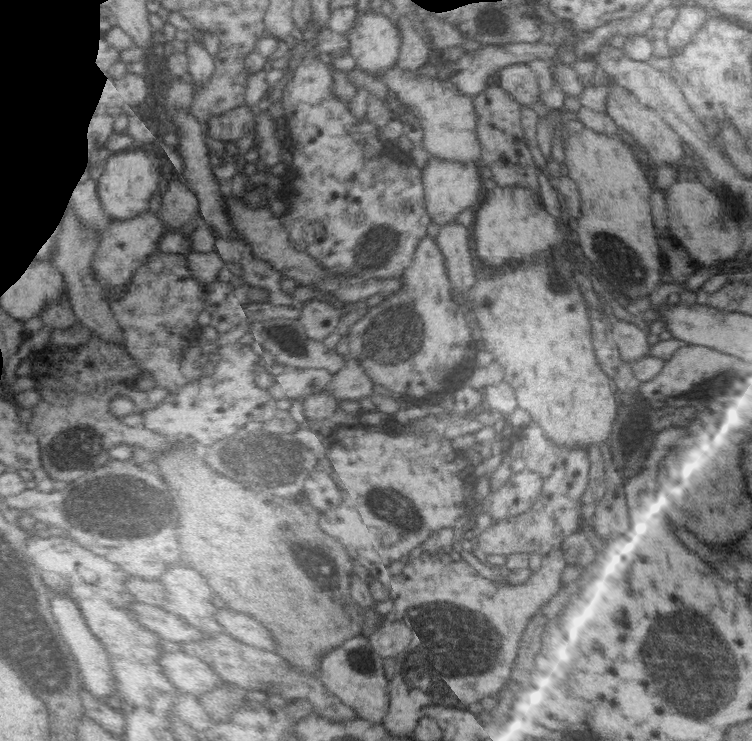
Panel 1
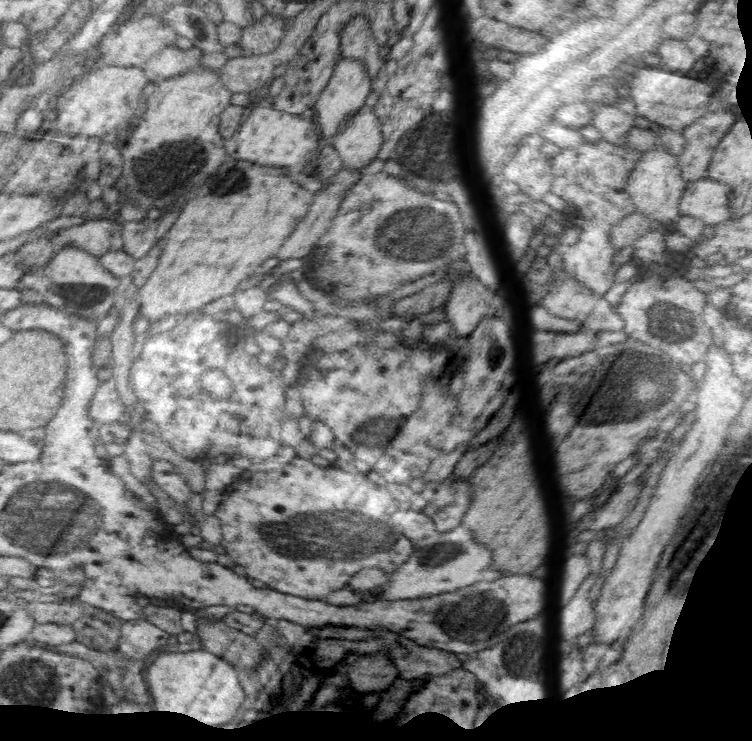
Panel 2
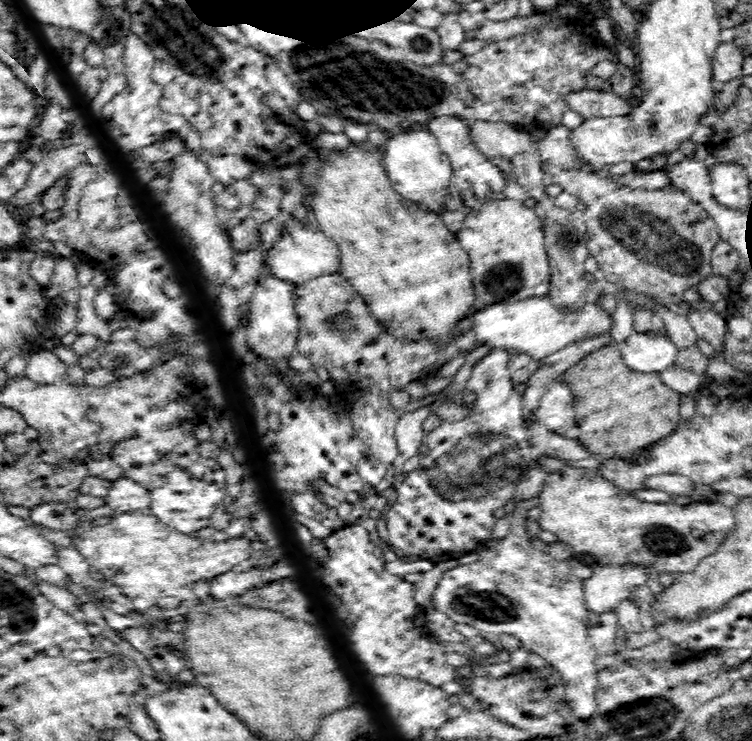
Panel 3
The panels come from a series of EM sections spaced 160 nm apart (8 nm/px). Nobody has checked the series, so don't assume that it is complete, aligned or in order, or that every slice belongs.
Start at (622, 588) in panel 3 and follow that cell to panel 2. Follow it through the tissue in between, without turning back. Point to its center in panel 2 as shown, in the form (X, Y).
(14, 448)

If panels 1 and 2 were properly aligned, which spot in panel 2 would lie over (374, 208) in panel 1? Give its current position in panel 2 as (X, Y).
(433, 112)

